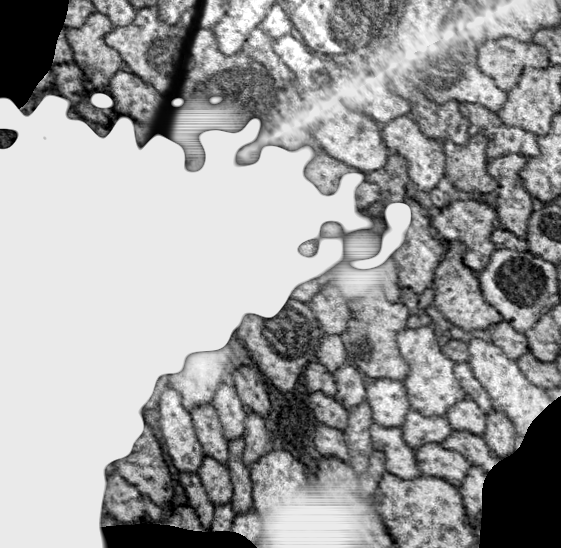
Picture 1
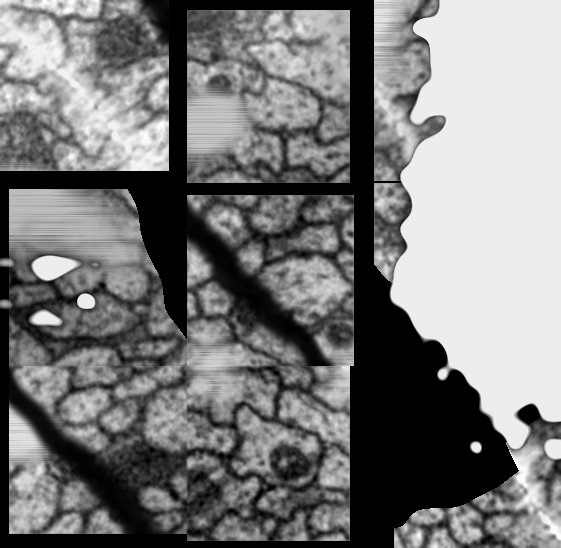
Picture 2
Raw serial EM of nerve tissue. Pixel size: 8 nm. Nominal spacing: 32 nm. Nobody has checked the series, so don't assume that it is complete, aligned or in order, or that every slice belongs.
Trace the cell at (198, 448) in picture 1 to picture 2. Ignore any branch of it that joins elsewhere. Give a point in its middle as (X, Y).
(93, 360)

